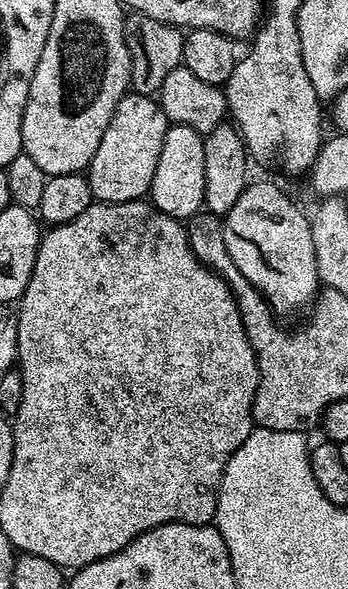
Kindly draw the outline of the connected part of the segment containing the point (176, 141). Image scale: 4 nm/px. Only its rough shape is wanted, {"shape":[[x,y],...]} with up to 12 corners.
{"shape":[[174,123],[148,198],[172,219],[205,207],[203,136]]}

